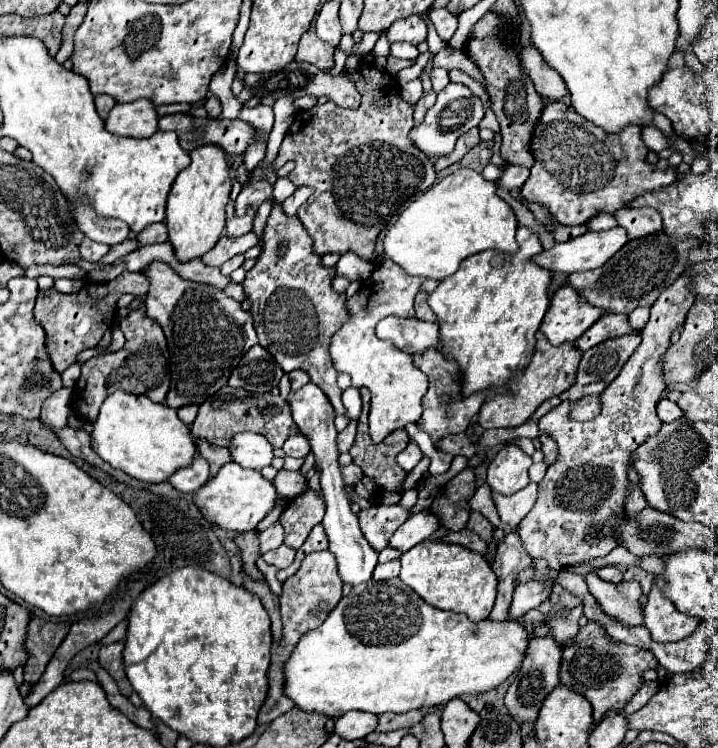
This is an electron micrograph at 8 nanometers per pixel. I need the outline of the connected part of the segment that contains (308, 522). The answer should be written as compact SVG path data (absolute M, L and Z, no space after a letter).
M306 486L306 490L288 504L280 518L280 524L286 532L284 542L288 542L290 548L298 550L304 544L310 530L322 522L322 516L324 516L322 498L318 496L316 490Z

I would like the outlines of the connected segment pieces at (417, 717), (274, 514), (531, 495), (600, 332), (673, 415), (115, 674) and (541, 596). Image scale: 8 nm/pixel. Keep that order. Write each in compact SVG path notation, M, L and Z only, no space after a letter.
M412 710L408 714L380 714L378 716L378 728L376 732L390 732L390 730L400 730L400 728L414 728L424 720L422 710Z
M279 496L278 500L276 500L276 506L274 507L274 510L272 510L272 512L270 512L270 514L268 514L268 516L266 516L266 518L264 518L264 520L262 520L262 522L260 522L260 524L258 524L256 527L258 531L267 529L279 519L282 511L282 503L283 498Z
M530 482L526 488L518 490L516 494L502 496L494 492L494 502L500 514L500 520L512 528L518 526L518 522L532 510L536 502L536 484Z
M604 314L600 320L596 320L596 324L592 328L588 328L574 344L586 352L592 346L614 338L614 336L624 336L624 334L632 334L634 330L628 324L628 318L620 316L620 314Z
M660 398L658 406L656 406L656 412L658 412L658 418L662 422L674 422L674 420L678 420L682 416L680 410L678 410L678 404L668 400L668 398Z
M114 642L114 644L106 644L100 648L100 656L98 656L98 662L102 668L108 670L108 674L116 680L120 692L124 696L130 696L132 692L132 686L126 678L126 672L124 672L124 642Z
M540 582L518 584L514 590L510 610L508 610L510 618L522 618L524 612L528 612L530 608L538 608L548 596L550 596L550 588Z

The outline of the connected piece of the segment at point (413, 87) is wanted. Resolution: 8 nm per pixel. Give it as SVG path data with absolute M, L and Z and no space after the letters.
M420 79L412 80L401 86L400 94L402 98L412 106L416 105L423 95L423 87Z

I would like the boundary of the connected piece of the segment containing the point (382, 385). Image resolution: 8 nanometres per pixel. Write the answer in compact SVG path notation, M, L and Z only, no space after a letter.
M386 260L382 262L368 280L364 280L358 290L358 294L346 302L352 318L344 324L344 330L336 332L336 336L332 338L330 342L330 354L332 354L332 362L334 362L334 368L336 370L346 370L346 374L350 374L352 378L352 386L356 388L362 388L366 386L370 390L370 436L376 444L380 444L390 432L398 430L398 428L404 428L406 424L414 424L420 414L422 414L422 406L420 406L420 400L428 388L428 376L424 372L420 372L414 362L412 362L412 356L400 352L392 342L388 340L378 340L378 336L374 334L374 326L380 318L384 316L402 316L402 318L408 318L408 316L414 316L414 298L416 294L420 292L420 286L424 284L426 278L422 276L408 276L396 262L392 260Z

